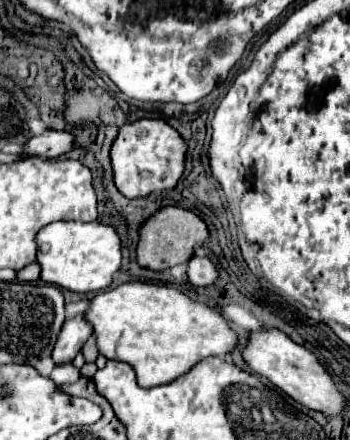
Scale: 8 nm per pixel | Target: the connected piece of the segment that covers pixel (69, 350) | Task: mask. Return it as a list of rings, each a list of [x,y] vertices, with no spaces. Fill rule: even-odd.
[[[74,316],[66,320],[58,336],[58,342],[52,350],[54,364],[72,362],[80,352],[80,348],[84,346],[84,342],[90,338],[90,334],[92,334],[92,326],[84,320],[84,316]]]

